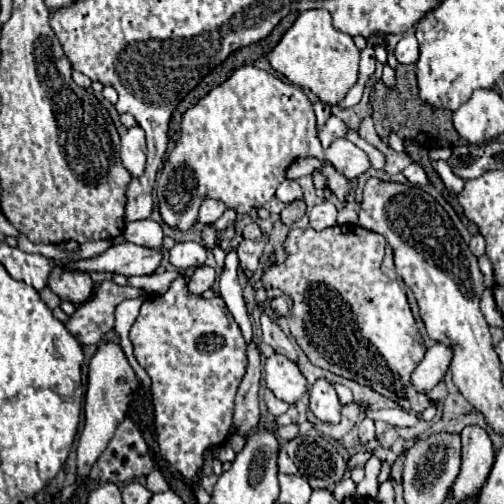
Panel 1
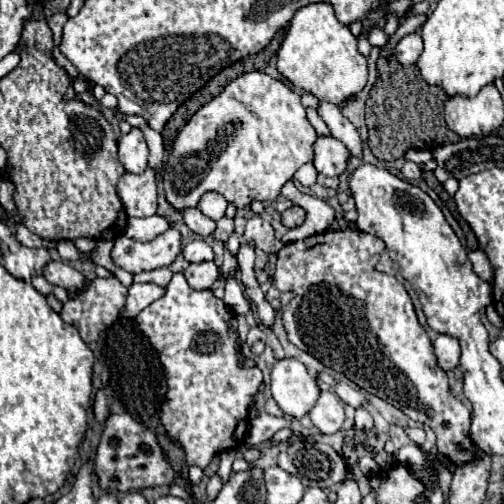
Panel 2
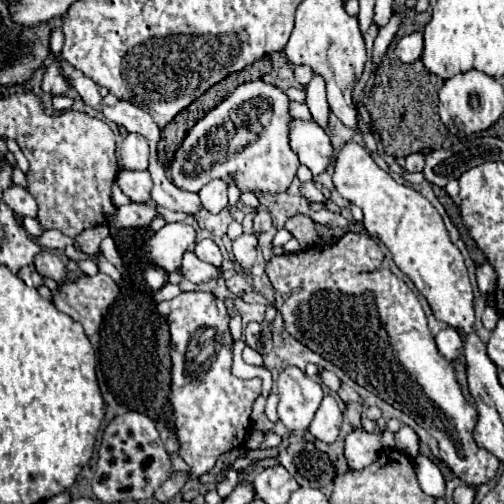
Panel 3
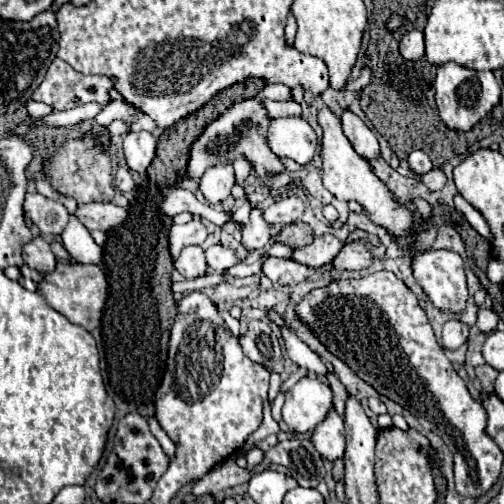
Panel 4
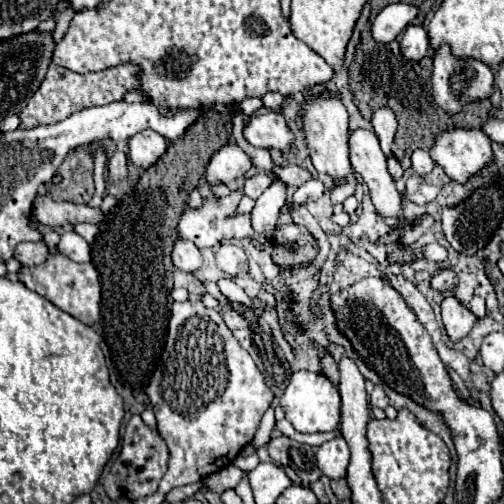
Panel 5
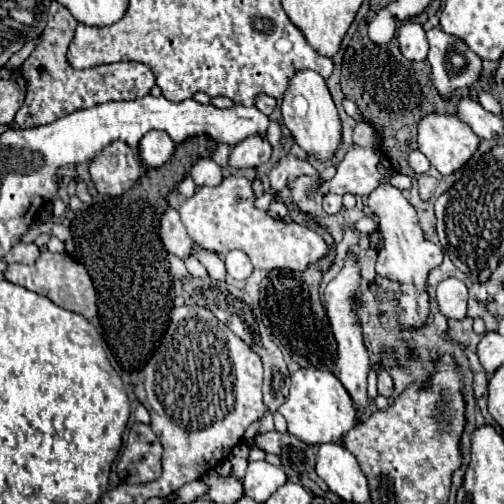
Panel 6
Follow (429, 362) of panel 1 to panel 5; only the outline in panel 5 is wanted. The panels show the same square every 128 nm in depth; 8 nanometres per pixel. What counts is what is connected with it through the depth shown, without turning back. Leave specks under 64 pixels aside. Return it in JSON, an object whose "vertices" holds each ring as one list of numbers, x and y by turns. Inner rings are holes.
{"vertices":[[452,292,444,294,440,308,442,308,442,322,446,326,450,340,460,340,472,330,476,318,466,308,466,304,462,300,458,300]]}

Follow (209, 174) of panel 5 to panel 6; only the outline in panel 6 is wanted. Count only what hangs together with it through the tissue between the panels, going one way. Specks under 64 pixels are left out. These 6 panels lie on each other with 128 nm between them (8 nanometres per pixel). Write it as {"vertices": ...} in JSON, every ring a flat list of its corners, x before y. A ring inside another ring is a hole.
{"vertices":[[248,136,244,142,236,144,230,154,230,166,234,168,258,168,272,156,272,146,266,136]]}

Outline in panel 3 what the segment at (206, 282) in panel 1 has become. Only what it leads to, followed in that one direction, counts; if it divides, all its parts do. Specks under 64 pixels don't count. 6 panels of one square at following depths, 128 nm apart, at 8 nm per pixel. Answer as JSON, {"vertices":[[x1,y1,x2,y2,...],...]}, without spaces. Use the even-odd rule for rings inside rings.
{"vertices":[[186,250,186,252,184,252,180,272,182,272,184,278,188,278,188,280,194,282,194,284,206,282,206,280,210,280,210,278,218,278,218,274,220,274,220,270,218,270,216,266,202,262,192,250]]}

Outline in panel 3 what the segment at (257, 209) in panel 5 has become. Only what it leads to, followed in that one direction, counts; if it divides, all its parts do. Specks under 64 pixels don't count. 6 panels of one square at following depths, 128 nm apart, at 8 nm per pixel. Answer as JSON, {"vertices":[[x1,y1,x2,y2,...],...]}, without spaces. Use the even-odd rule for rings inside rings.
{"vertices":[[256,232,242,234,240,238,234,240,234,260,240,266,250,268,254,264,254,258,256,258,256,246,258,246,258,234]]}

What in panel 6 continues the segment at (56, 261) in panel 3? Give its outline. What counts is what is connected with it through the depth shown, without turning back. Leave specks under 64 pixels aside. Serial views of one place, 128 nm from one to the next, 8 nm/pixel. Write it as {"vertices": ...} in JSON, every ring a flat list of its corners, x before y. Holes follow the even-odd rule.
{"vertices":[[22,242,16,244,16,246,8,252,10,260,22,262,22,264,34,264,34,262,38,260,38,254,40,254,40,250,38,250,36,244,22,244]]}

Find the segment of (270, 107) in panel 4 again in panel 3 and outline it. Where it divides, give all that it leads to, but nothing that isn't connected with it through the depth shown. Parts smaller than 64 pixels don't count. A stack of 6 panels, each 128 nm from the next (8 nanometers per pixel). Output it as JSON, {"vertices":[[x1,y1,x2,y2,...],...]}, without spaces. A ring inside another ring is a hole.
{"vertices":[[290,102,288,112,290,112,292,118,302,118,302,120,310,120,312,118,310,110,308,110,308,106,304,102]]}

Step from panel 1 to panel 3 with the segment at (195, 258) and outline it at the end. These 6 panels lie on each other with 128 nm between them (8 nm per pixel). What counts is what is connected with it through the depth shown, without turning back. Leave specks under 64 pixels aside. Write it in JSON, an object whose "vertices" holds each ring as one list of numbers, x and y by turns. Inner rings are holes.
{"vertices":[[200,240,194,248,196,256,208,264,216,264,218,268,222,266,222,254,220,254,220,248,216,246,216,242,212,240]]}

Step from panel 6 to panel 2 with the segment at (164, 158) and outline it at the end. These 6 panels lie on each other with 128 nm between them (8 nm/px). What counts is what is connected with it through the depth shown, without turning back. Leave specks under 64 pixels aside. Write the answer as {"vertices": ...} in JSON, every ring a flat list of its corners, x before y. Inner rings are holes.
{"vertices":[[132,128,130,134,124,134,118,142,118,156,120,164,126,168,126,172,142,174,148,166,148,146,144,140,144,134,138,128]]}

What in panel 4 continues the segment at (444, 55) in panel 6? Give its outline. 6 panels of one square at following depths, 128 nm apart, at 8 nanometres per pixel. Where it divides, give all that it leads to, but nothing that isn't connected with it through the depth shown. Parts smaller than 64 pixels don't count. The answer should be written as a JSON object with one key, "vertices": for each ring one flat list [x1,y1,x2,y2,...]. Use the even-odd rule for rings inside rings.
{"vertices":[[446,62,438,66,434,86,436,86,436,106,440,112,440,118,448,128,456,132,470,130,500,102,500,86,490,70,476,72,456,62]]}

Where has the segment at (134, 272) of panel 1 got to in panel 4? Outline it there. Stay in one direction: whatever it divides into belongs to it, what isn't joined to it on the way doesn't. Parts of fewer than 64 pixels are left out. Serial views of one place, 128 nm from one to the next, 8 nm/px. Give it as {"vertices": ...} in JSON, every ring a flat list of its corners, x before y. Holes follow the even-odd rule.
{"vertices":[[194,218,192,222,182,224,182,226,174,226,170,230,170,254,172,254,172,258,176,258,184,246,202,244,206,238,208,238,208,230,200,218]]}

